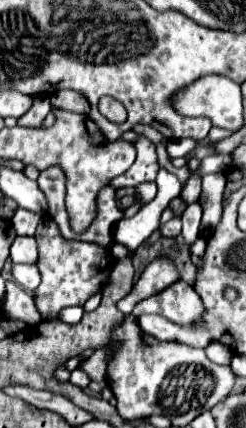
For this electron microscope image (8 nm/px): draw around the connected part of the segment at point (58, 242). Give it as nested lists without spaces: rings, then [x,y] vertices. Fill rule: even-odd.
[[[43,218],[37,228],[37,244],[39,244],[39,270],[43,282],[33,292],[35,306],[39,308],[41,316],[45,320],[57,318],[59,310],[65,306],[83,306],[89,296],[101,290],[101,274],[107,274],[107,270],[101,270],[101,266],[111,266],[113,258],[107,250],[103,250],[97,244],[89,242],[71,242],[59,236],[57,224]]]

